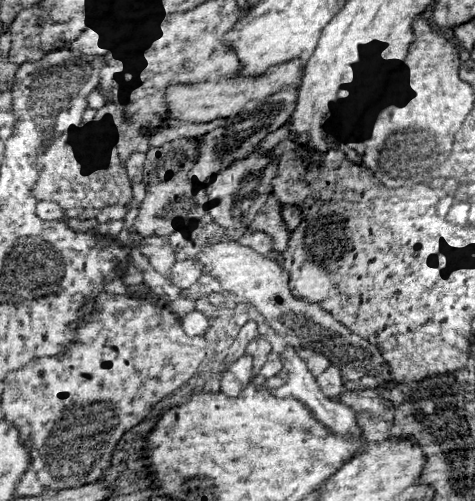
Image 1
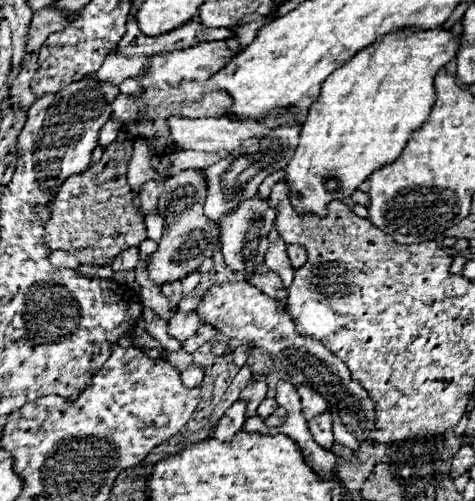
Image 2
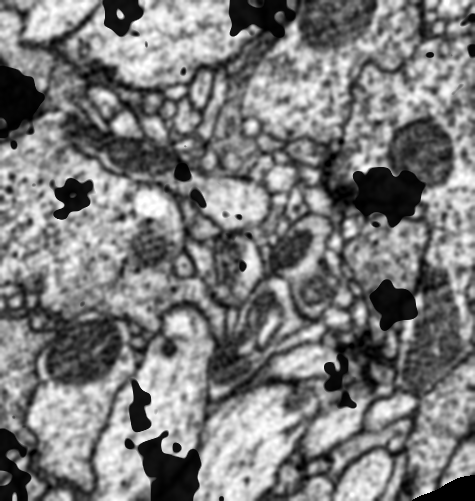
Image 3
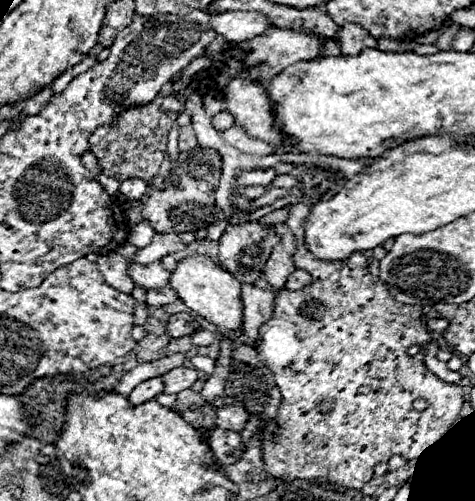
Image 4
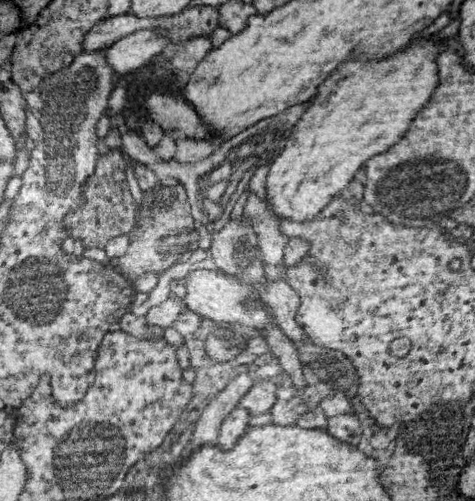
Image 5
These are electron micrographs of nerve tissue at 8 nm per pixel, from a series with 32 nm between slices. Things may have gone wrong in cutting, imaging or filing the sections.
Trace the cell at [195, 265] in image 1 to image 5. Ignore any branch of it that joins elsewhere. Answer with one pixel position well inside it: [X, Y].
[164, 315]

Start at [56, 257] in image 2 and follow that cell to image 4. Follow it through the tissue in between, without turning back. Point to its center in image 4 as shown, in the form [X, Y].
[89, 161]

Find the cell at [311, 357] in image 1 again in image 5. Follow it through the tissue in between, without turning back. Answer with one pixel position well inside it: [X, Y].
[338, 403]

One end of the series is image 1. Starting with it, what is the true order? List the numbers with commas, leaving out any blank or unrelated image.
1, 2, 3, 4, 5

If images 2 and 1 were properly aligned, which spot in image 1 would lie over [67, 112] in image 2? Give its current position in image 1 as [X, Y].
[53, 80]

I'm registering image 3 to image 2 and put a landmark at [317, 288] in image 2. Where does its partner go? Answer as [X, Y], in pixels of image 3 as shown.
[159, 236]

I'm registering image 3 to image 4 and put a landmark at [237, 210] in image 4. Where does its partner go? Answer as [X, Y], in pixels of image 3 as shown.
[264, 287]

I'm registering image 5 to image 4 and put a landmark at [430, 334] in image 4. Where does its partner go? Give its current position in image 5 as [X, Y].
[462, 242]

